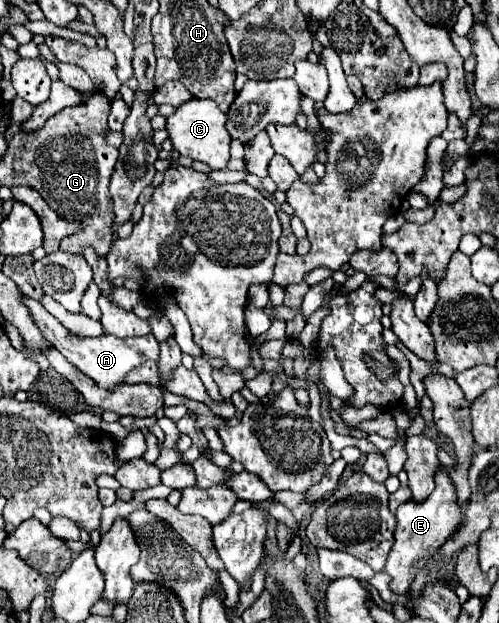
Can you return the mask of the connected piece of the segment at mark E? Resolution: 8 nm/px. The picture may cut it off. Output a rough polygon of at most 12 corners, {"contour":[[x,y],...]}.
{"contour":[[439,468],[425,502],[397,508],[385,564],[391,592],[409,592],[419,568],[461,522]]}

